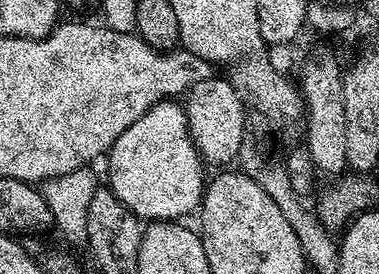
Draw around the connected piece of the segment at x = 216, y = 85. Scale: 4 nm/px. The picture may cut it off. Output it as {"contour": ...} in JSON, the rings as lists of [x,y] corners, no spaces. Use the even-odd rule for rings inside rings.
{"contour":[[[214,74],[203,82],[195,82],[189,91],[184,93],[183,107],[189,137],[197,147],[197,153],[206,165],[221,164],[217,166],[229,166],[238,159],[241,154],[242,144],[247,137],[246,109],[240,93],[232,79],[220,80],[220,75]]]}

